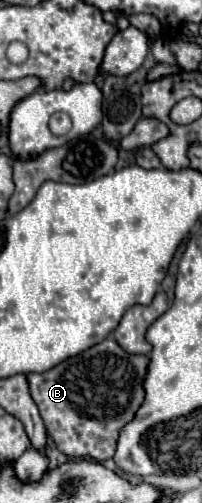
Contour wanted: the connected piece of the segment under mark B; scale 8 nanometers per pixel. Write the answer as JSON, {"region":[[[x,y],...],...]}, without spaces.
{"region":[[[114,338],[60,362],[48,372],[28,374],[32,398],[40,410],[48,434],[68,458],[92,458],[104,462],[114,456],[116,440],[126,422],[142,404],[142,378],[148,356],[128,354]]]}

